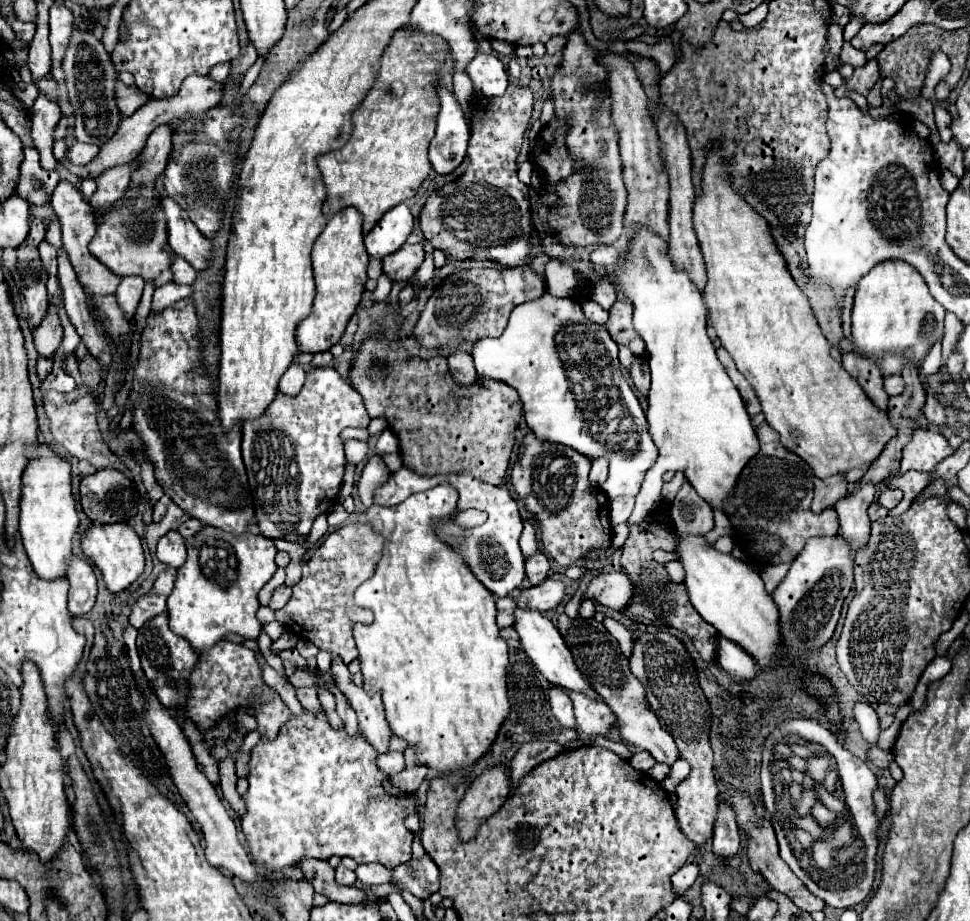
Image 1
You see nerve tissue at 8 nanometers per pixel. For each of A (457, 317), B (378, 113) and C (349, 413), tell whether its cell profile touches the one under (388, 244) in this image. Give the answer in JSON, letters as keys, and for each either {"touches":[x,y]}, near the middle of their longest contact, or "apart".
{"A":"apart","B":{"touches":[384,214]},"C":"apart"}

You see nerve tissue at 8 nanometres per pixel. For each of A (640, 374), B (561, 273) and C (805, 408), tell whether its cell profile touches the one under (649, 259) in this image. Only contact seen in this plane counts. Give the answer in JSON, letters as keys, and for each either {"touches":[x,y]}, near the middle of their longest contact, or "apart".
{"A":{"touches":[649,374]},"B":"apart","C":{"touches":[705,306]}}

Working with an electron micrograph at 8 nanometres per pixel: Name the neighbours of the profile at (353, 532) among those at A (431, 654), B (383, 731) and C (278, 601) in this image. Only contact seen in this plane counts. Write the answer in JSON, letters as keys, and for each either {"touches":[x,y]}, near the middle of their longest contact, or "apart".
{"A":{"touches":[360,584]},"B":{"touches":[340,658]},"C":{"touches":[287,601]}}

